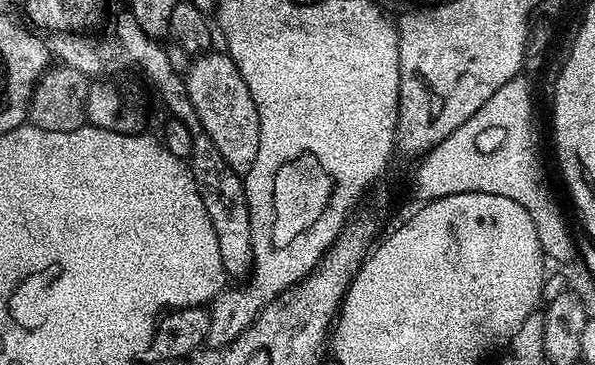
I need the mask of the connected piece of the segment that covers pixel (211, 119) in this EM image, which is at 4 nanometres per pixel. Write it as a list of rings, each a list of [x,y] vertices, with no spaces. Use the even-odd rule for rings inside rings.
[[[199,54],[193,60],[195,63],[186,73],[184,71],[187,96],[195,106],[195,113],[199,115],[203,129],[228,165],[235,169],[245,169],[252,165],[260,137],[256,105],[252,101],[252,93],[248,93],[248,85],[244,85],[244,77],[240,77],[229,55],[214,54]]]

